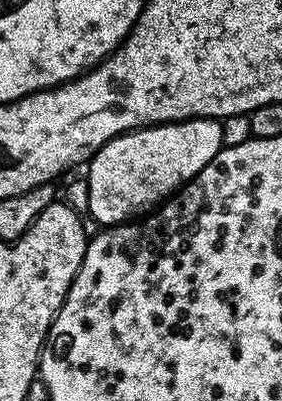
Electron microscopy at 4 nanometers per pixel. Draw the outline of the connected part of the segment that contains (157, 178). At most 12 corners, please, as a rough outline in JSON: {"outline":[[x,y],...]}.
{"outline":[[213,117],[146,125],[88,162],[91,219],[141,218],[222,148]]}

